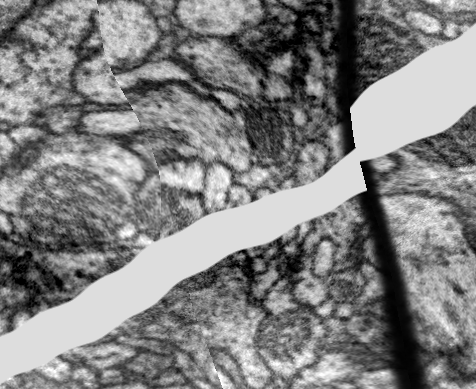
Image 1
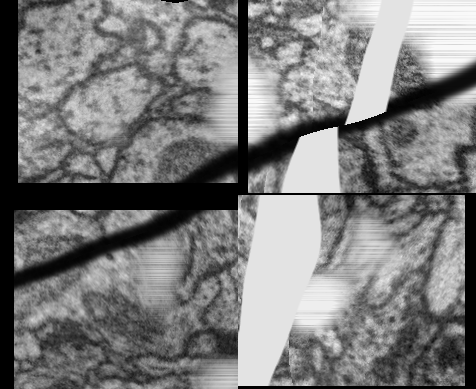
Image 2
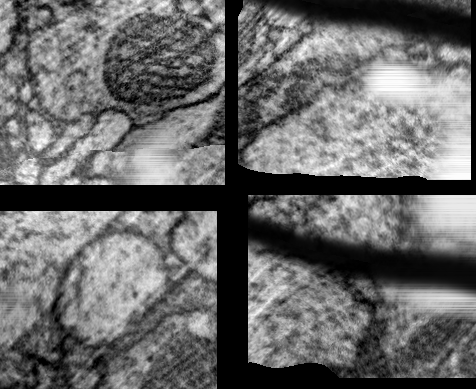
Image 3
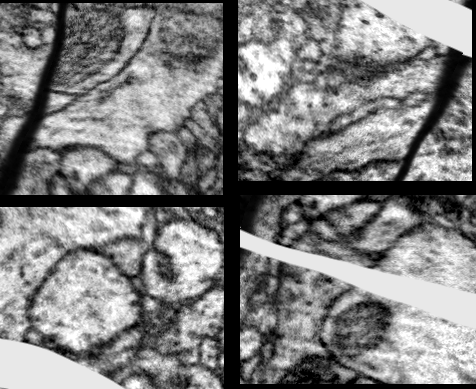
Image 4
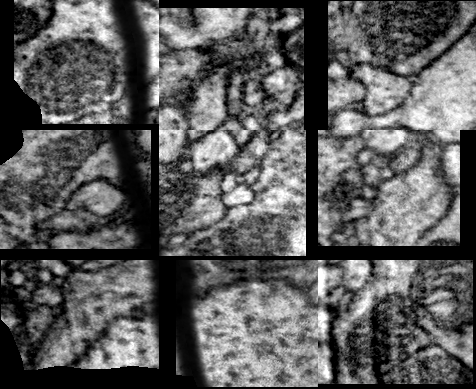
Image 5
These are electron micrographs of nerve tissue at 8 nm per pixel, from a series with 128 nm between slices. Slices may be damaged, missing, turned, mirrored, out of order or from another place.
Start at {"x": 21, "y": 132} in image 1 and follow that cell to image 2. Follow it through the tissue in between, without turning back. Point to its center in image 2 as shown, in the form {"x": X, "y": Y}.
{"x": 107, "y": 159}

